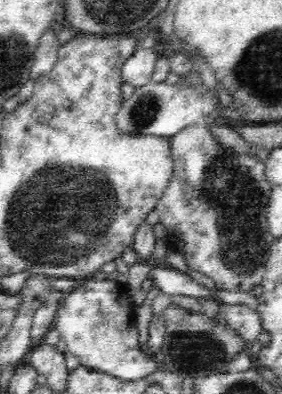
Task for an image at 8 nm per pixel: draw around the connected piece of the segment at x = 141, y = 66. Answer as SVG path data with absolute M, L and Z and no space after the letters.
M137 46L136 50L123 62L120 74L123 82L131 83L135 87L141 87L152 79L153 62L156 53L151 48Z

